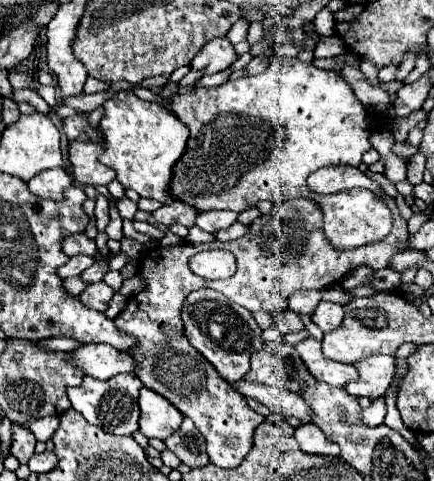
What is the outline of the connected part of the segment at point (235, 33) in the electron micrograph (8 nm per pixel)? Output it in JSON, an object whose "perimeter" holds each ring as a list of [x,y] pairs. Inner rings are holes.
{"perimeter":[[[239,19],[239,21],[229,29],[229,41],[233,41],[233,45],[239,43],[239,41],[245,41],[245,37],[247,37],[247,27],[249,27],[249,23],[243,21],[243,19]]]}

